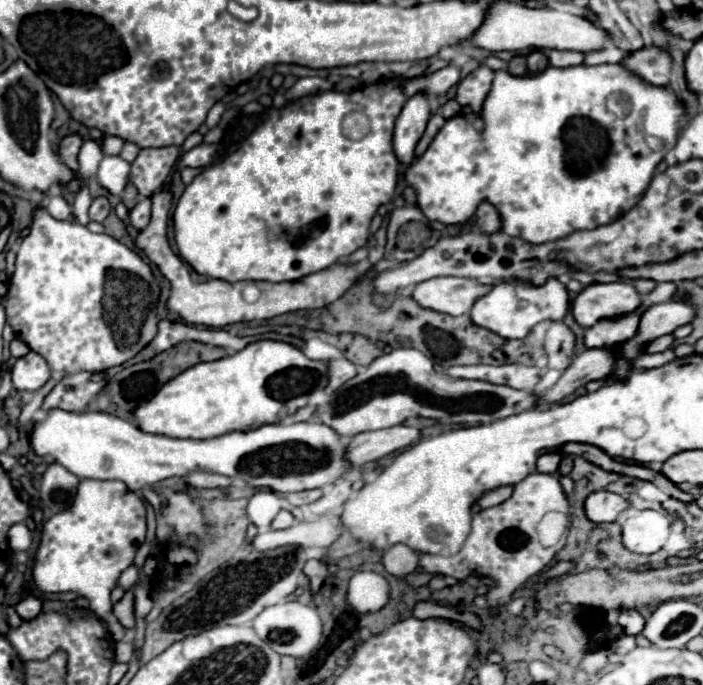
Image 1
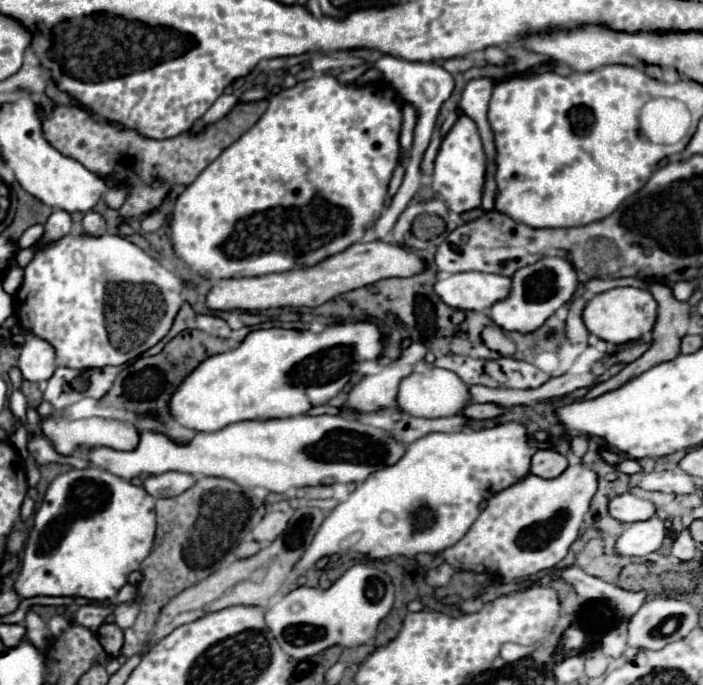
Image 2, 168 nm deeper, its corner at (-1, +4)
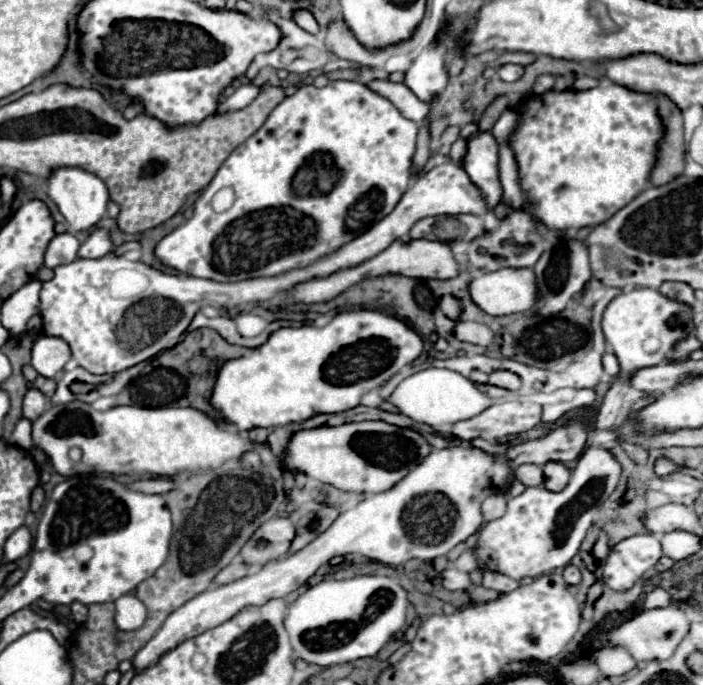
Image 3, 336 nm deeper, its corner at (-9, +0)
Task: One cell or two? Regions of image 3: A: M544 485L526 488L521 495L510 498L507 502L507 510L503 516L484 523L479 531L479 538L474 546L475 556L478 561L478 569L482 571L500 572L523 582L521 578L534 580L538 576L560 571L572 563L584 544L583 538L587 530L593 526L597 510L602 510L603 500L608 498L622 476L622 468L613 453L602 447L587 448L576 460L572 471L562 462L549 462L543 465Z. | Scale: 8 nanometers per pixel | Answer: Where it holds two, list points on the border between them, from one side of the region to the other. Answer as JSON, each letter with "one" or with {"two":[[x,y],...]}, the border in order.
{"A":{"two":[[571,471],[567,483],[560,490],[553,491],[543,486]]}}

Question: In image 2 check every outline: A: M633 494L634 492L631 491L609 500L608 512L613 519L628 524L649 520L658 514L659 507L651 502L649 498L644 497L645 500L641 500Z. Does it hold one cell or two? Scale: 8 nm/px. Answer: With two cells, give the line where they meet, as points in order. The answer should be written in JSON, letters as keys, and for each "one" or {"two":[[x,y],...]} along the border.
{"A":"one"}

